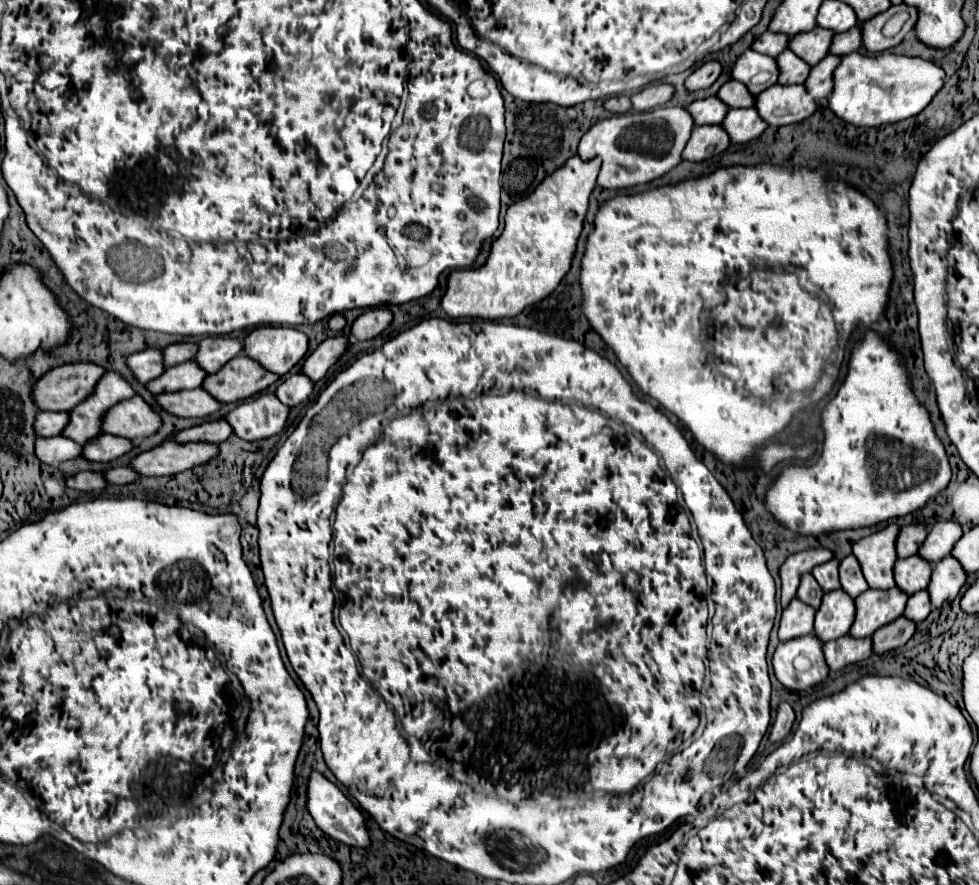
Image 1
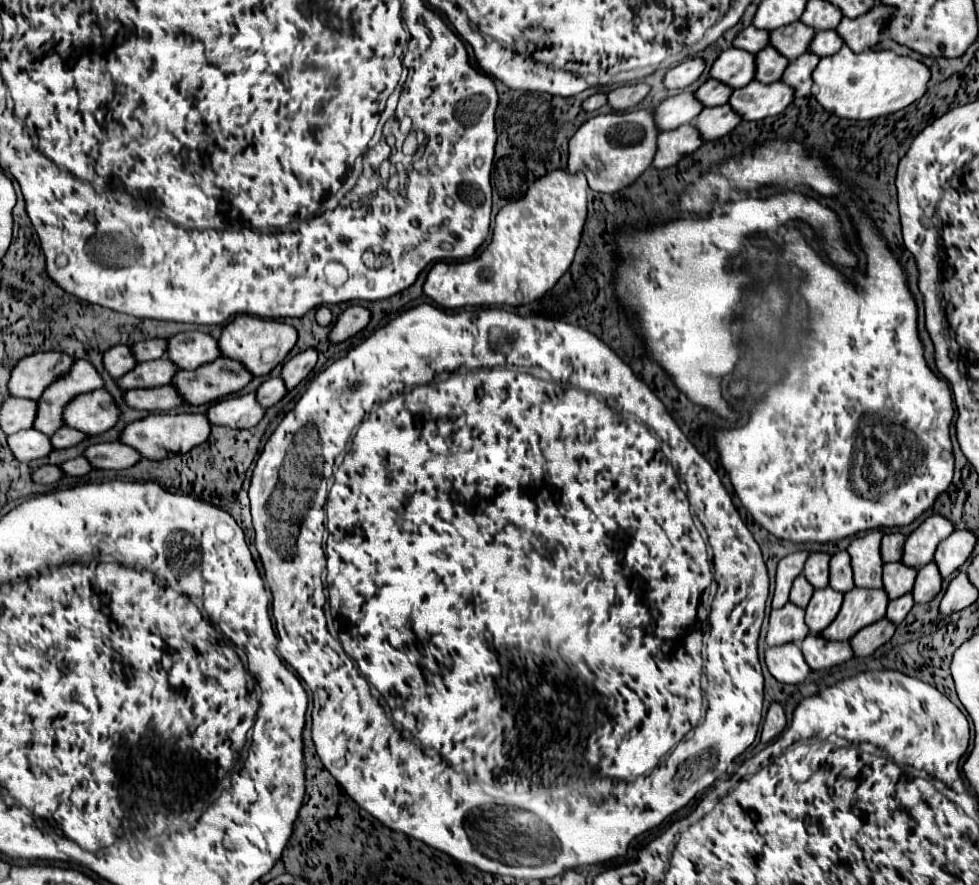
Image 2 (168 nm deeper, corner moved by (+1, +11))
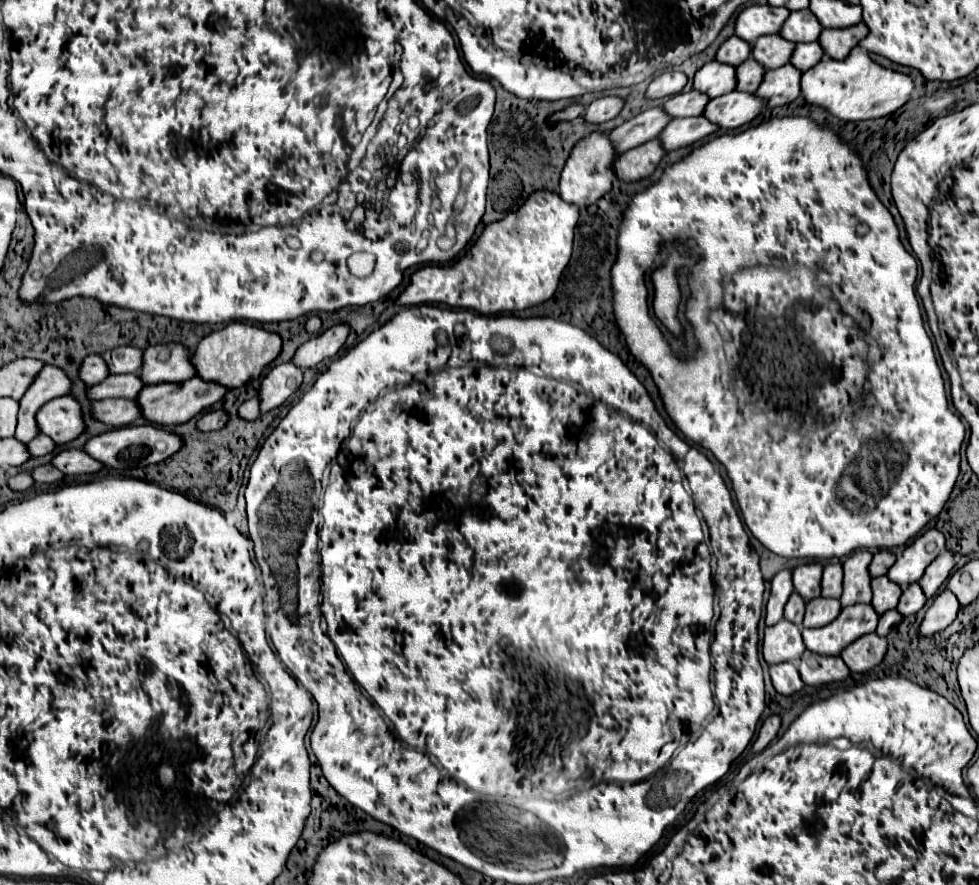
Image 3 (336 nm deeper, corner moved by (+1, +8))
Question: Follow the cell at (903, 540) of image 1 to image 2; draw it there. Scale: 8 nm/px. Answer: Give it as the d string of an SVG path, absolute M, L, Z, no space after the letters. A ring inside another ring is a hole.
M886 533L882 539L882 559L886 563L890 561L900 561L902 559L902 551L904 551L904 541L906 535L902 533Z

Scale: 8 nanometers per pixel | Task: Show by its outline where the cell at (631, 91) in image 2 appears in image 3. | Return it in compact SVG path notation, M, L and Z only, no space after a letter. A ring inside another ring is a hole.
M606 96L606 98L598 98L594 100L586 112L584 112L584 120L590 124L600 124L600 122L608 122L612 118L618 116L618 112L622 110L624 100L616 98L616 96Z

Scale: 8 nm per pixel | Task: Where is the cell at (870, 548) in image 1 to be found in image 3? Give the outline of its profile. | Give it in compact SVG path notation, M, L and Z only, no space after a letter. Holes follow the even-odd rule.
M854 552L842 564L844 568L844 592L840 598L842 608L852 604L870 604L872 590L870 590L870 576L868 564L872 560L870 552Z

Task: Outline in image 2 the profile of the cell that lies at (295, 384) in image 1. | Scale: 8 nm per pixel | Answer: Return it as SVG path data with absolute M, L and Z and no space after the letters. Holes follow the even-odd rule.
M276 377L276 379L266 379L266 381L260 385L260 389L258 389L256 393L258 393L260 405L272 407L272 405L276 405L276 403L288 393L288 389L286 389L284 379Z

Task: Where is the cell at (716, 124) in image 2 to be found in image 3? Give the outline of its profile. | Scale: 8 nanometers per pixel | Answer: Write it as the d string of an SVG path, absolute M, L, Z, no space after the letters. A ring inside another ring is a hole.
M702 116L684 118L684 120L670 120L666 128L658 134L660 146L664 150L678 150L682 146L690 146L716 130L714 124L708 124Z

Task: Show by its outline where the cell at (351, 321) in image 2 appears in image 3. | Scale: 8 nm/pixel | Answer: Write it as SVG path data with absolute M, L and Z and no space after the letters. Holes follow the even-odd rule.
M338 324L328 328L326 332L310 338L308 342L304 342L292 356L292 364L298 368L314 368L316 364L320 364L324 358L334 356L340 346L346 342L348 336L348 326L346 324Z

